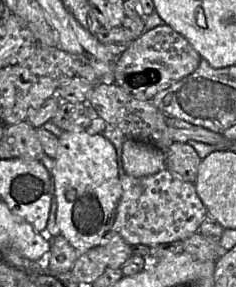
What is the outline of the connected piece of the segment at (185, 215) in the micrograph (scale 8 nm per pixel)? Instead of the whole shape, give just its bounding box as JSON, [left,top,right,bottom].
[113,170,208,247]

